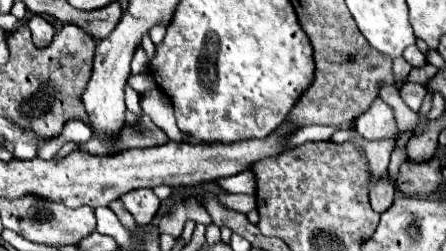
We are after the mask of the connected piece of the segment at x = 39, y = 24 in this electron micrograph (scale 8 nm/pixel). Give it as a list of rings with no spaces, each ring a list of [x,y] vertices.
[[[32,16],[32,18],[28,20],[28,28],[30,28],[32,38],[34,38],[34,44],[36,44],[38,48],[44,48],[44,46],[48,46],[48,44],[52,42],[54,28],[52,28],[52,24],[50,24],[46,18],[42,18],[42,16]]]

